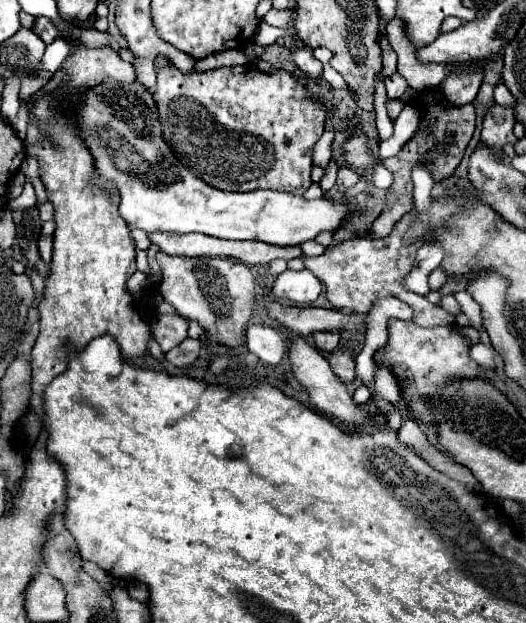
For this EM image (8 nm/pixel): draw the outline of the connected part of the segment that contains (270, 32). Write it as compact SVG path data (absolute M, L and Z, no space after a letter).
M261 20L253 41L257 45L267 46L274 44L279 37L284 37L285 33L284 29L271 27L264 20Z

